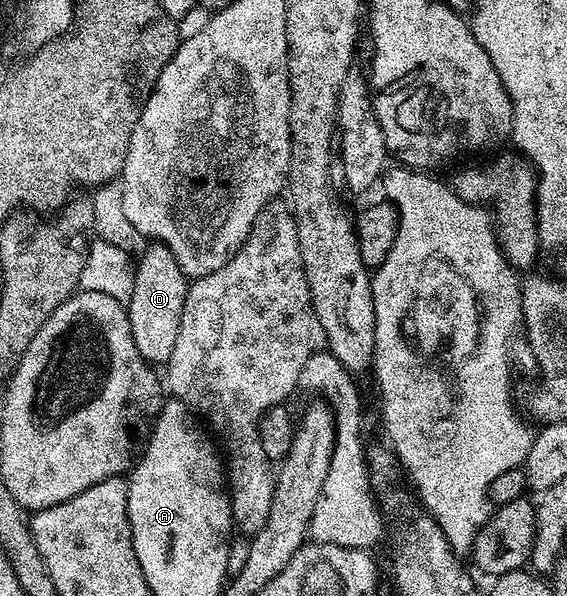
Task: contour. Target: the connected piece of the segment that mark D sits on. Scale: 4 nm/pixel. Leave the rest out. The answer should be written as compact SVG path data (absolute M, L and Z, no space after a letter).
M146 245L149 246L145 254L135 261L135 287L127 308L135 347L139 347L139 353L150 365L161 367L171 359L171 351L175 351L175 335L179 335L183 303L189 294L190 282L166 245Z

